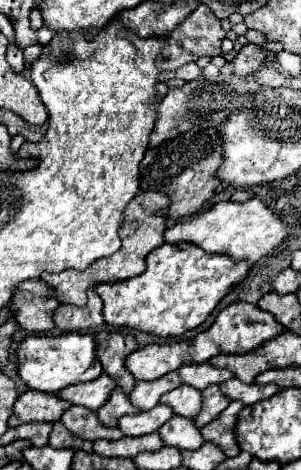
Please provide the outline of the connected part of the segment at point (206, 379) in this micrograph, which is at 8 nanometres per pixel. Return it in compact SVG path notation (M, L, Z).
M209 362L203 364L189 364L189 366L181 366L179 374L183 378L185 384L197 388L197 390L205 390L211 384L223 384L225 380L233 378L233 374L225 368L215 368Z

